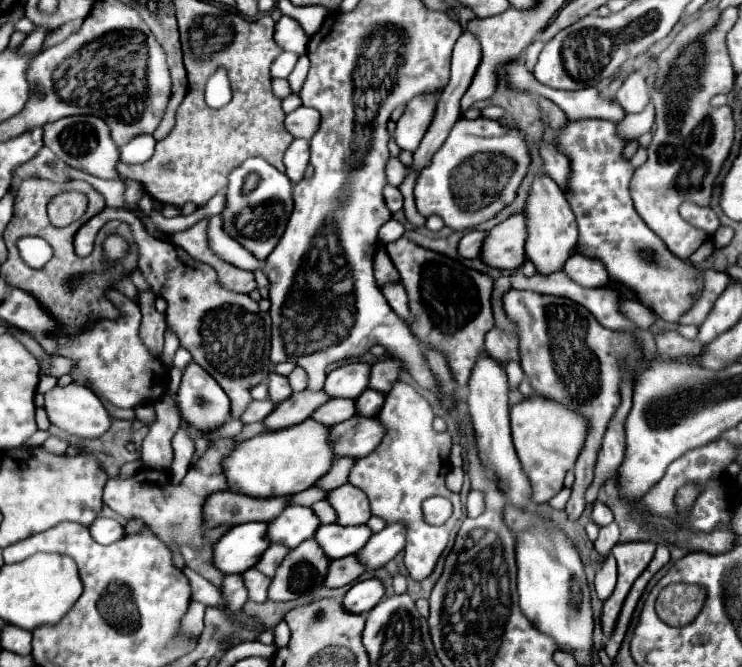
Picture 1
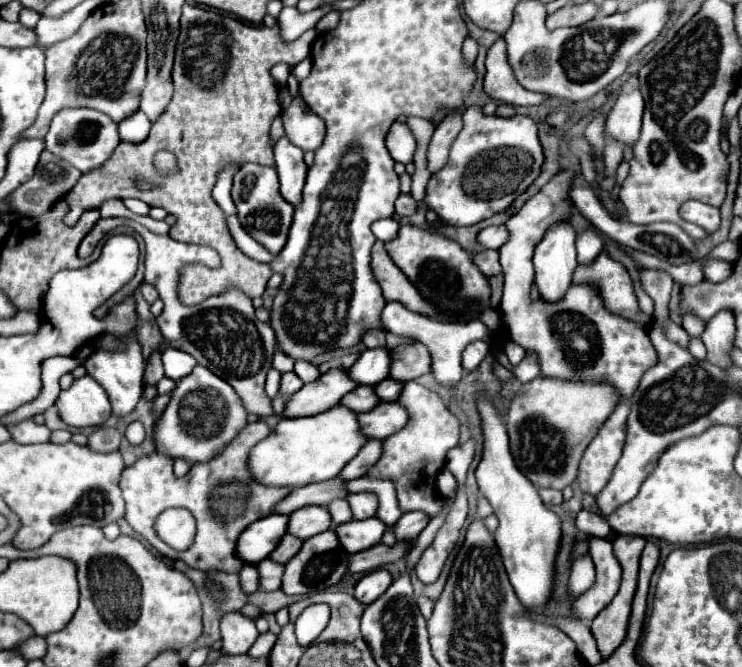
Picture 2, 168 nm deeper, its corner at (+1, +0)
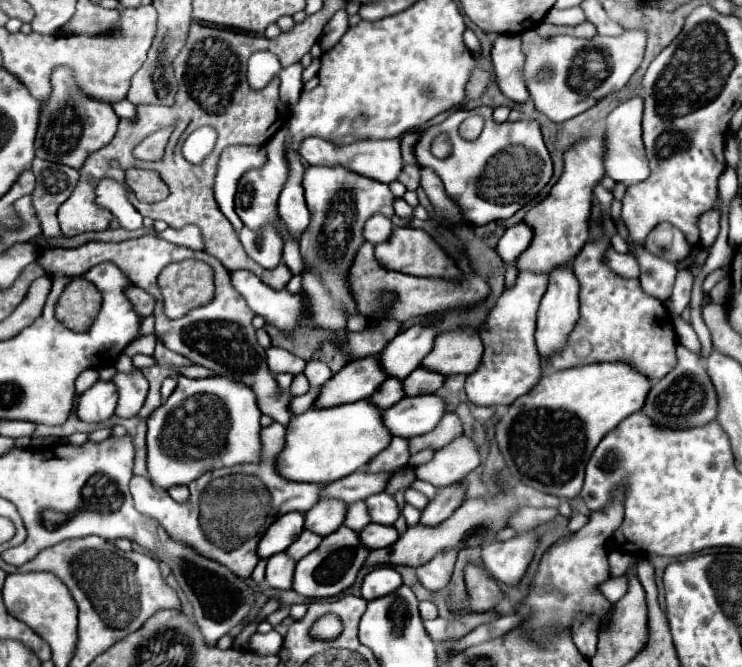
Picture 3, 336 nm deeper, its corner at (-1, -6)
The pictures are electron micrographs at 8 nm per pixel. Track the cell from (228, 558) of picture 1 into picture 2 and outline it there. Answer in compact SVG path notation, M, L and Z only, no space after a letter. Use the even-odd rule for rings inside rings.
M267 515L247 527L239 539L235 555L245 563L259 563L265 559L275 545L279 545L281 537L287 533L287 517L285 515Z

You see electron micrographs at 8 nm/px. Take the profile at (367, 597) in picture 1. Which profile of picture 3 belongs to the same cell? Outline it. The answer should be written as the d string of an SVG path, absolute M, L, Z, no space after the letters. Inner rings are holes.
M379 567L373 569L365 579L363 579L363 599L377 599L381 595L393 593L395 589L399 589L403 585L401 573L395 567Z

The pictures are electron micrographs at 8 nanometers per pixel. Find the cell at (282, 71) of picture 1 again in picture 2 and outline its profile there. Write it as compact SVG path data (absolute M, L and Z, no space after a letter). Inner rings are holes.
M277 63L277 65L271 69L271 77L275 79L275 83L277 83L279 87L285 87L285 85L287 85L289 71L291 71L291 67L289 67L287 63Z

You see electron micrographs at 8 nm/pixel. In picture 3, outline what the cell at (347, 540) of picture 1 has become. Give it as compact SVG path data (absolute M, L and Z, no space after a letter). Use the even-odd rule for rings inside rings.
M379 523L367 525L359 535L361 535L361 541L369 549L389 547L389 545L393 545L399 539L399 531L395 527L387 527L387 525L379 525Z

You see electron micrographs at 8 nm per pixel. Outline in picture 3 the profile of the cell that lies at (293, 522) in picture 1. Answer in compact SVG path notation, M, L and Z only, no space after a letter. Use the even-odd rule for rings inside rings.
M321 499L315 507L305 513L305 529L317 531L317 535L331 535L337 531L347 513L347 503L339 499Z

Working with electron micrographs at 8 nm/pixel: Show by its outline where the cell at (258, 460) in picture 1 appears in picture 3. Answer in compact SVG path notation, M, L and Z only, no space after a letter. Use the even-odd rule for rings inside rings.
M369 399L345 403L337 407L305 411L295 415L287 427L287 445L277 457L277 471L293 481L333 483L345 475L365 469L393 439L383 423L383 411Z

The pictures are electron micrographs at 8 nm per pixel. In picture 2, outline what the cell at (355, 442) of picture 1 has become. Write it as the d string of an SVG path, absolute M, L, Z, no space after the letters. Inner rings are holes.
M379 403L375 409L357 417L359 429L367 439L387 439L407 423L407 411L399 403Z

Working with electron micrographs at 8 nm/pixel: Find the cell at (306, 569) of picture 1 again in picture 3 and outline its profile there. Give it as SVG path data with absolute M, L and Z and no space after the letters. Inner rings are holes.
M343 525L335 533L323 537L321 547L317 547L317 551L309 553L297 563L293 589L305 597L333 597L355 583L357 573L365 565L367 555L369 555L369 549L361 543L359 533Z

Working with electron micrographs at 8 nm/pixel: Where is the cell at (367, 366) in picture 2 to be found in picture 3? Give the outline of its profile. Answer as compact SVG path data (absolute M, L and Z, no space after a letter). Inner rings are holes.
M433 323L413 325L399 333L381 353L381 365L389 371L389 377L405 379L413 369L421 365L425 355L433 349L437 327Z

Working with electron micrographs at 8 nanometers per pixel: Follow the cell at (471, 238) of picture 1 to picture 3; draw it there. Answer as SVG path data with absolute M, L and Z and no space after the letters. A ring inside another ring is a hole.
M521 221L509 227L497 245L497 253L503 259L503 263L515 263L517 257L531 245L531 239L533 239L533 229L529 227L529 223Z

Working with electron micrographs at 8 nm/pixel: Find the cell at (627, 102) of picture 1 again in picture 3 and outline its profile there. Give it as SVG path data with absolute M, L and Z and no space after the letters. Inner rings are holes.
M635 95L623 101L607 117L607 129L605 129L605 139L609 139L609 155L605 155L607 177L625 187L637 185L649 177L649 159L641 139L641 115L643 115L643 97Z

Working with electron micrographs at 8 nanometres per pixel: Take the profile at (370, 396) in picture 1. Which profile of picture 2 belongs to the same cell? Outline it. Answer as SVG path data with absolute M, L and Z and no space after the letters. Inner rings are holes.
M389 379L381 381L379 385L375 385L375 393L377 393L379 401L383 401L383 403L391 403L391 401L397 401L397 397L399 397L401 389L403 389L403 383L397 383L397 381L389 381Z

